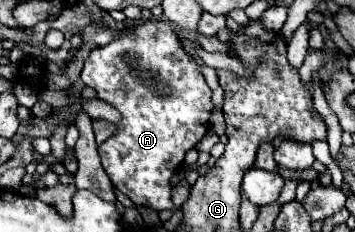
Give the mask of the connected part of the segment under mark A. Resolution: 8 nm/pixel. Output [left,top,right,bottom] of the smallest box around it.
[81,23,213,211]

